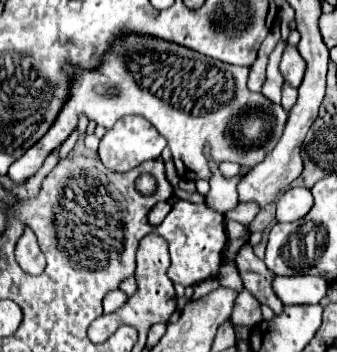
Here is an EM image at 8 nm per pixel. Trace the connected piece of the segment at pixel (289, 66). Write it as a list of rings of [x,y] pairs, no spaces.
[[[286,44],[282,60],[280,60],[280,72],[286,82],[290,82],[294,88],[300,86],[300,80],[304,76],[304,58],[300,56],[296,46]]]

